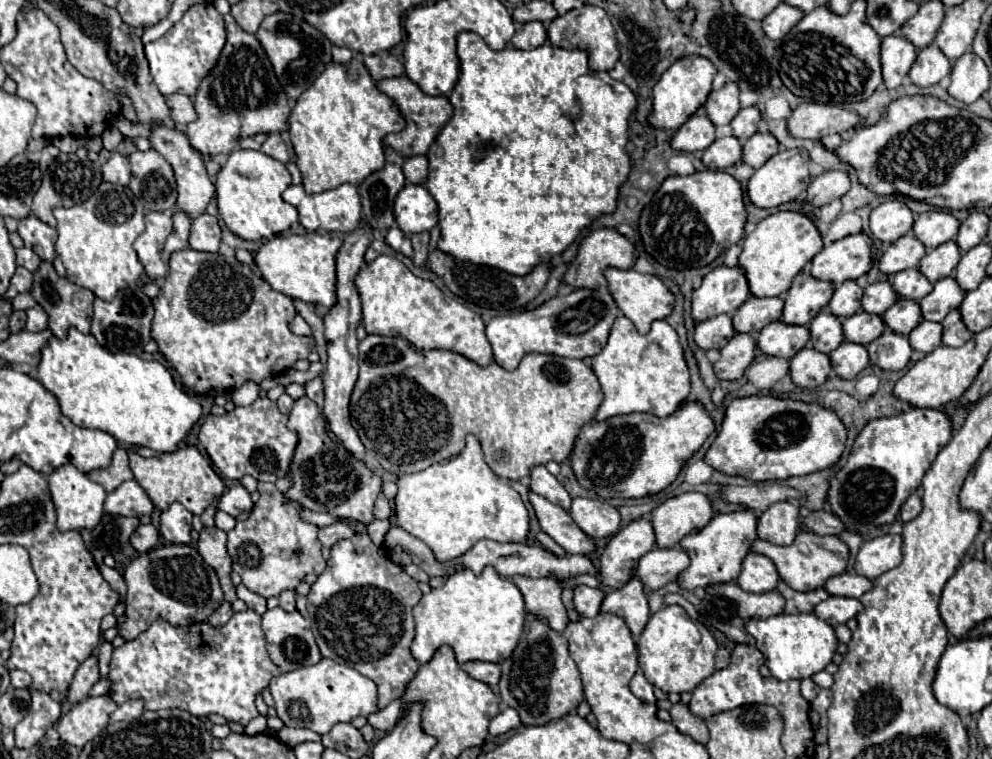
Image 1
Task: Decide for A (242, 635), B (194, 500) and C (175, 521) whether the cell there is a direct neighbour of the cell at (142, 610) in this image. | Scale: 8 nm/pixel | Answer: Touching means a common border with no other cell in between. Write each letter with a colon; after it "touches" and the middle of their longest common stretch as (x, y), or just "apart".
A: touches (168, 623)
B: apart
C: touches (176, 543)

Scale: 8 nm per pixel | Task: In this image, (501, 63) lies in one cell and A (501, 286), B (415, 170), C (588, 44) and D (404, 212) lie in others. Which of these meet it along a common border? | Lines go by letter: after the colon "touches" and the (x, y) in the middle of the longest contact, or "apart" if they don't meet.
A: touches (487, 265)
B: touches (427, 169)
C: touches (580, 49)
D: touches (434, 201)

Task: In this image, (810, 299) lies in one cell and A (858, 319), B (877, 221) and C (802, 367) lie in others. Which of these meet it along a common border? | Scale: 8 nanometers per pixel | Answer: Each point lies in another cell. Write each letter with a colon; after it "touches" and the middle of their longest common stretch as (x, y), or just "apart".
A: apart
B: apart
C: apart

